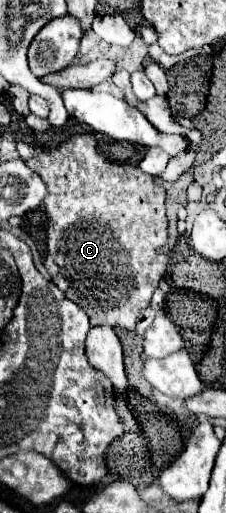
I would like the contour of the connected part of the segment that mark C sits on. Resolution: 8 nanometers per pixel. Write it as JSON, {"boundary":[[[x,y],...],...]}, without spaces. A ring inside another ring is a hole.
{"boundary":[[[91,133],[75,135],[59,147],[49,149],[43,155],[35,155],[25,163],[45,181],[49,191],[45,197],[45,213],[49,217],[45,267],[53,283],[67,299],[77,303],[89,315],[91,325],[109,325],[133,331],[141,309],[149,305],[153,291],[168,268],[168,256],[159,249],[167,245],[165,187],[157,185],[153,177],[143,173],[137,165],[119,165],[105,159],[97,151],[97,139]],[[115,255],[119,255],[119,261],[113,261]]]}

